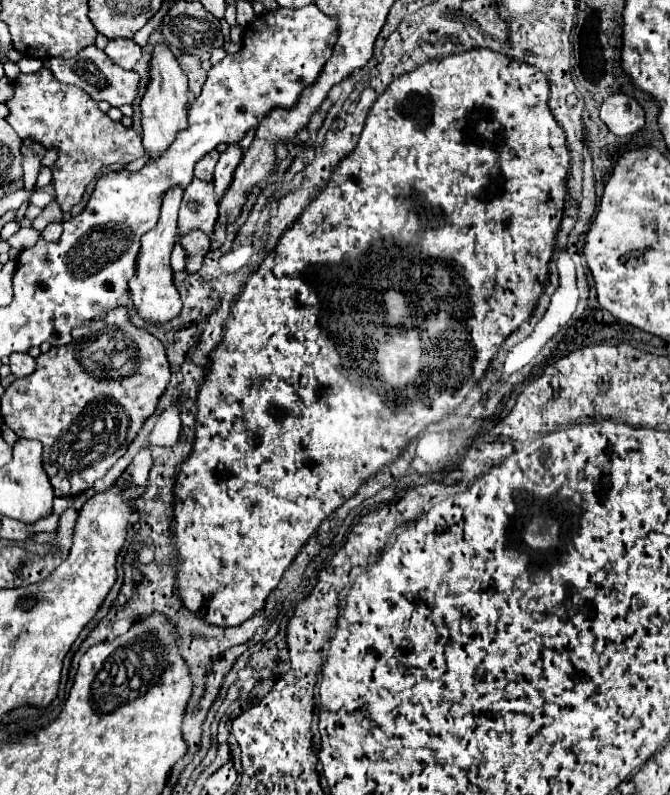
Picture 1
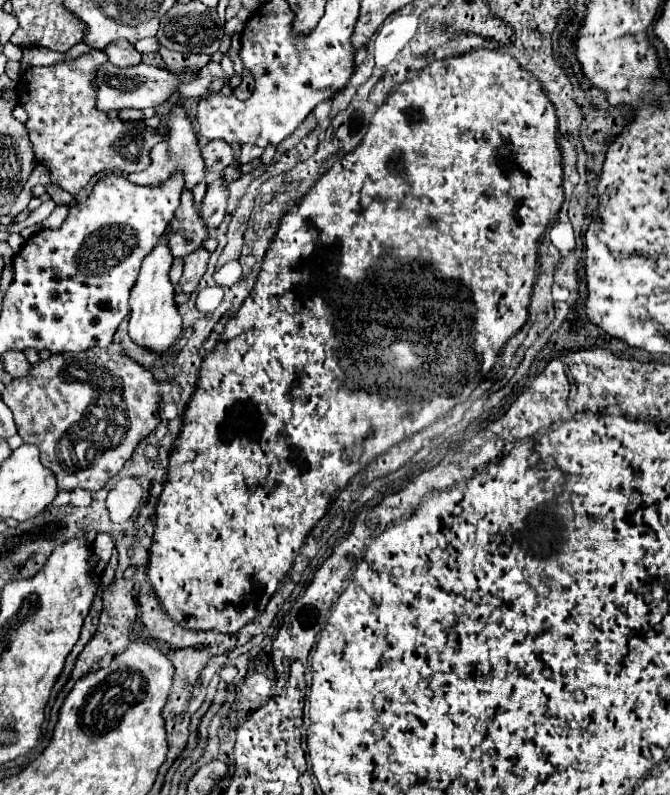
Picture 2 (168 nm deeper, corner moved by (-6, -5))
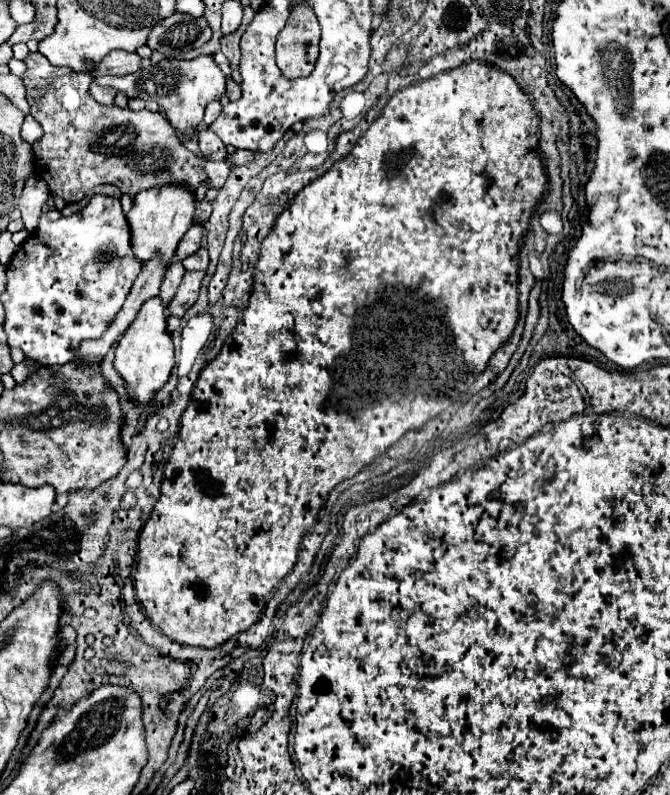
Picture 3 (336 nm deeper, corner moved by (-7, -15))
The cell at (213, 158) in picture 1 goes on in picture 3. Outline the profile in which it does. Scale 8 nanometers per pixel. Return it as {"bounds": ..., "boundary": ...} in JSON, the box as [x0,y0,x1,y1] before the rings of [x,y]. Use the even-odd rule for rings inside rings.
{"bounds":[199,126,225,160],"boundary":[[[201,126],[199,130],[199,148],[209,160],[225,160],[225,144],[221,144],[219,136],[209,126]]]}

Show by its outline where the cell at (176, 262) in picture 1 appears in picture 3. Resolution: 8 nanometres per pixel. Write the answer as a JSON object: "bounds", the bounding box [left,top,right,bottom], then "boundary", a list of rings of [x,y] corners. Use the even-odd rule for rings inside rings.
{"bounds":[159,260,185,306],"boundary":[[[173,260],[173,264],[167,268],[163,284],[161,284],[161,292],[159,292],[159,298],[163,300],[165,306],[173,300],[173,296],[177,292],[177,286],[181,284],[183,272],[185,272],[185,268],[183,268],[183,264],[179,260]]]}

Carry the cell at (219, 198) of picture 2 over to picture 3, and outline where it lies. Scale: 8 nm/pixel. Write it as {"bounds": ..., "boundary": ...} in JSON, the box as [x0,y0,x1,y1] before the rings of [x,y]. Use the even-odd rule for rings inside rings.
{"bounds":[175,224,205,260],"boundary":[[[193,224],[193,226],[185,232],[185,236],[181,238],[181,242],[179,242],[177,250],[175,250],[175,258],[177,258],[177,260],[185,260],[187,256],[195,254],[195,252],[199,250],[199,242],[201,242],[203,234],[205,234],[205,228],[201,228],[199,224]]]}

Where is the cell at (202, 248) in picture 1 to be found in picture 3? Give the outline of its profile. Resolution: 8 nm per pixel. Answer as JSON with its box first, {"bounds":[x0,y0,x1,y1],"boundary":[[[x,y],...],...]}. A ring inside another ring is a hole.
{"bounds":[167,272,205,318],"boundary":[[[185,272],[183,282],[179,284],[175,298],[167,306],[171,316],[181,318],[195,304],[197,296],[199,296],[199,288],[201,288],[203,276],[205,276],[205,272]]]}

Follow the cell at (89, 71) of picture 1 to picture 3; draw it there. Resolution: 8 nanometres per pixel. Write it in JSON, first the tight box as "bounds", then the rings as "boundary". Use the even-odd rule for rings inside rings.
{"bounds":[119,54,225,138],"boundary":[[[199,54],[193,60],[167,60],[163,58],[157,64],[151,64],[147,68],[139,68],[133,76],[125,76],[119,82],[127,96],[139,96],[143,100],[155,100],[169,124],[185,138],[197,132],[199,124],[203,122],[203,110],[209,102],[219,100],[219,96],[225,94],[225,74],[215,64],[215,58],[211,54]]]}

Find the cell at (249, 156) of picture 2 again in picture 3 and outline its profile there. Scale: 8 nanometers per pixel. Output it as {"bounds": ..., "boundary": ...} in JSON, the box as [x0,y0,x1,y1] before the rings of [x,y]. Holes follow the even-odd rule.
{"bounds":[21,52,231,202],"boundary":[[[31,52],[23,62],[27,70],[21,80],[27,88],[31,116],[45,132],[43,138],[33,144],[35,172],[47,182],[53,196],[61,196],[65,202],[79,202],[95,186],[113,184],[133,198],[141,190],[163,184],[181,184],[193,192],[201,184],[221,188],[227,180],[231,164],[223,160],[213,162],[189,152],[161,112],[133,112],[131,108],[119,108],[115,104],[101,106],[89,94],[89,72],[57,68],[39,52]],[[117,128],[119,140],[105,140],[105,136]],[[97,140],[99,146],[93,146]],[[151,152],[161,152],[161,162],[155,162],[153,168],[139,168],[139,158]]]}

